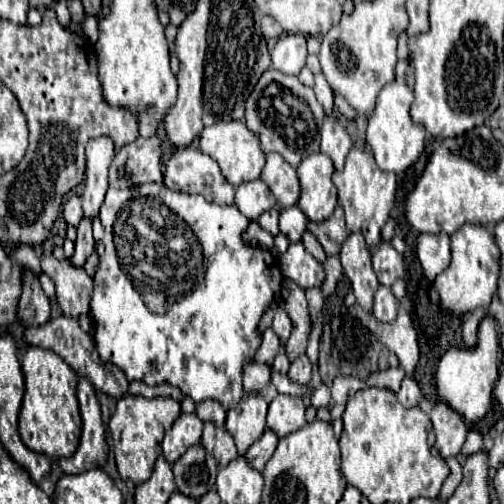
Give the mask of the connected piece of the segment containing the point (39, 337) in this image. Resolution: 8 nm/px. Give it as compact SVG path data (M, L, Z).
M59 316L53 322L47 322L43 326L27 326L23 332L23 338L25 338L25 344L29 344L29 346L47 348L47 350L53 350L55 354L59 354L79 376L87 378L97 390L105 392L107 396L123 398L127 394L129 380L125 378L125 374L117 366L103 362L99 358L99 354L95 354L95 344L91 342L91 336L79 328L79 322L75 318Z

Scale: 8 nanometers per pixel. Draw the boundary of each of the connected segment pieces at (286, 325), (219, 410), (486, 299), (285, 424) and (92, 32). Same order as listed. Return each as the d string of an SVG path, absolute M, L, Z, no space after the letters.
M277 308L275 318L273 318L273 332L285 342L291 334L291 318L283 308Z
M203 400L203 402L199 402L197 406L195 406L195 414L203 420L203 422L207 422L207 420L211 420L211 422L215 422L217 426L223 426L225 424L225 416L227 416L227 410L219 404L219 402L215 402L215 400Z
M465 224L451 236L453 260L445 272L435 278L435 290L449 312L465 314L481 306L489 306L499 282L499 246L485 226Z
M279 394L269 404L267 428L271 428L279 438L299 430L305 426L305 404L299 396L283 396Z
M85 12L85 16L83 16L83 20L81 20L81 30L83 30L83 34L91 40L91 42L97 42L97 38L99 38L99 30L97 30L97 18L93 18L91 14L87 14Z

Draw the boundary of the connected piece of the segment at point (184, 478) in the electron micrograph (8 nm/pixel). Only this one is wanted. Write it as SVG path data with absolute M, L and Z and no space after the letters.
M201 444L191 446L175 464L173 474L177 490L189 498L199 500L207 490L215 488L219 464L217 460L203 450Z

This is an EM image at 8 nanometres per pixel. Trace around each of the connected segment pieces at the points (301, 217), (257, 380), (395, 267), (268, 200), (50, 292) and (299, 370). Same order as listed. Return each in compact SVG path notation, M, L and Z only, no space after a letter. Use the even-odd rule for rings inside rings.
M289 206L279 210L279 230L291 240L291 244L301 240L305 228L307 228L307 216L301 212L299 206Z
M247 364L243 370L243 390L245 392L261 392L269 384L269 366L267 364Z
M381 242L373 250L371 256L373 256L373 270L377 274L377 280L383 286L391 286L397 278L401 278L405 274L403 258L397 254L397 250L391 244Z
M263 180L245 182L235 190L235 206L241 214L245 214L249 220L257 220L259 214L265 210L271 210L277 206L275 196L267 188Z
M46 274L39 275L39 282L44 293L48 296L51 303L56 302L56 291L53 281Z
M301 354L299 358L295 358L291 362L291 368L287 372L287 376L291 378L291 382L297 382L297 384L309 384L311 380L311 362L307 358L307 354Z

